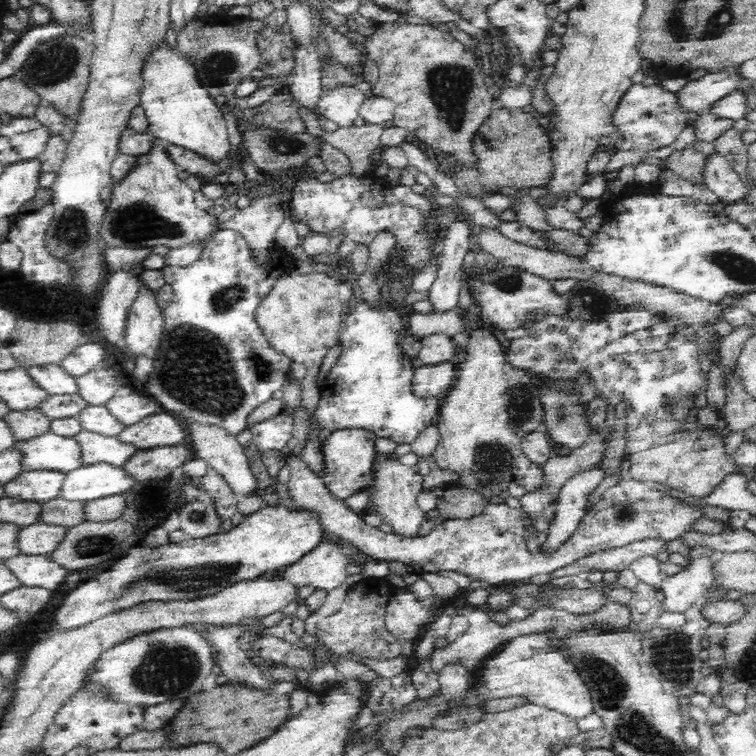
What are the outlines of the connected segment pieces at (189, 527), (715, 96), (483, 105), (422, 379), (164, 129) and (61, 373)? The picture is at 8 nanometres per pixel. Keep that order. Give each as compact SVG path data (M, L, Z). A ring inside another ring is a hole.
M194 500L184 502L178 510L179 529L190 539L200 540L223 532L224 520L214 504L206 506L205 501Z
M740 71L737 74L710 72L698 77L689 77L685 82L686 84L675 93L677 103L685 113L694 112L694 114L702 115L704 112L710 112L712 105L716 104L718 100L738 90L738 82L740 80L742 80Z
M399 21L378 24L376 30L365 37L363 44L367 58L374 60L379 68L378 82L372 89L374 96L395 102L393 124L410 131L433 149L456 156L454 160L457 164L478 170L478 155L474 153L472 138L493 111L494 98L490 92L490 82L464 45L450 35L447 29Z
M454 362L428 364L418 368L413 378L414 393L418 396L440 396L455 384L458 365Z
M164 38L149 50L143 60L141 75L143 88L139 105L145 110L151 136L192 149L216 161L225 157L230 150L227 121L217 102L210 98L209 91L202 85L188 53L182 52L178 47L170 48L168 40Z
M60 363L27 368L28 373L48 391L48 395L78 393L77 378L71 376Z

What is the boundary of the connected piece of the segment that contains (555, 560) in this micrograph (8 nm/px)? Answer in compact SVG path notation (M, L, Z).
M299 457L287 459L291 470L286 487L294 506L316 511L318 517L322 519L322 525L325 526L329 536L352 541L352 544L358 545L360 551L366 554L366 558L401 562L416 574L421 572L434 574L439 571L454 572L496 586L519 584L519 582L524 582L536 575L554 572L554 570L558 570L593 552L624 546L630 544L630 542L654 538L662 539L666 542L678 539L682 531L692 529L692 524L698 518L704 517L704 514L698 509L700 506L703 508L704 504L686 504L684 500L674 498L666 492L650 487L649 483L644 482L644 480L633 478L631 480L620 480L618 484L608 488L599 498L599 501L593 504L583 516L575 531L563 543L549 551L530 552L528 550L528 546L526 546L527 540L524 539L524 534L526 534L524 519L518 509L509 507L505 502L497 504L490 502L487 504L486 512L469 519L446 520L442 524L434 526L427 535L403 537L394 532L382 532L380 528L366 524L362 519L362 514L350 510L344 505L342 500L336 500L327 492L323 485L322 477L308 463L305 463Z

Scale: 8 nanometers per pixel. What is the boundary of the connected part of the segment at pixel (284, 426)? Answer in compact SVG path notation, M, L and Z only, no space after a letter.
M278 414L260 422L252 428L252 442L258 445L262 452L265 450L279 450L289 442L292 437L293 421L290 414Z

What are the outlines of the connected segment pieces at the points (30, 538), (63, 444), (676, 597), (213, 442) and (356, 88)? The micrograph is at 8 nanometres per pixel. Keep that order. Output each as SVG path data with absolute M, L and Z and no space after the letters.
M44 521L22 527L20 532L20 553L39 555L52 553L66 538L69 527L53 525Z
M50 431L14 445L23 450L24 467L28 470L57 470L68 474L85 465L82 443L76 437Z
M694 546L688 554L688 566L662 579L660 590L665 594L659 612L682 612L694 603L715 580L713 562L716 555L706 546Z
M187 420L185 424L189 426L189 438L187 442L194 445L196 458L202 458L207 463L210 463L216 471L219 471L240 500L247 496L253 496L255 494L254 490L258 488L258 481L256 481L254 473L252 473L243 447L238 444L235 436L218 426L190 423Z
M340 85L334 90L323 91L318 102L318 116L332 120L340 127L352 125L366 100L364 88L359 85Z

